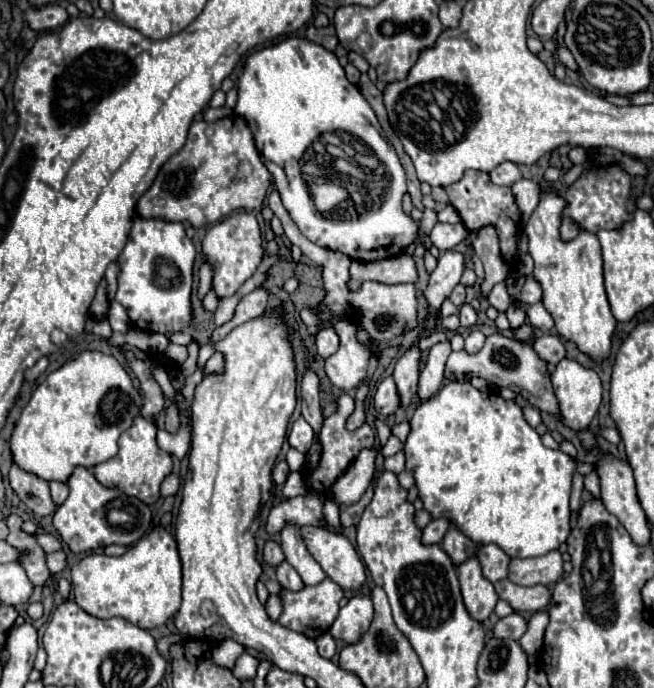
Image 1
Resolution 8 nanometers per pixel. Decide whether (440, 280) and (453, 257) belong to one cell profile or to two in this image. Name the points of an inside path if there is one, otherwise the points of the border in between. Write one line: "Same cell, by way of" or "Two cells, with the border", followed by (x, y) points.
Same cell, by way of (447, 269)

